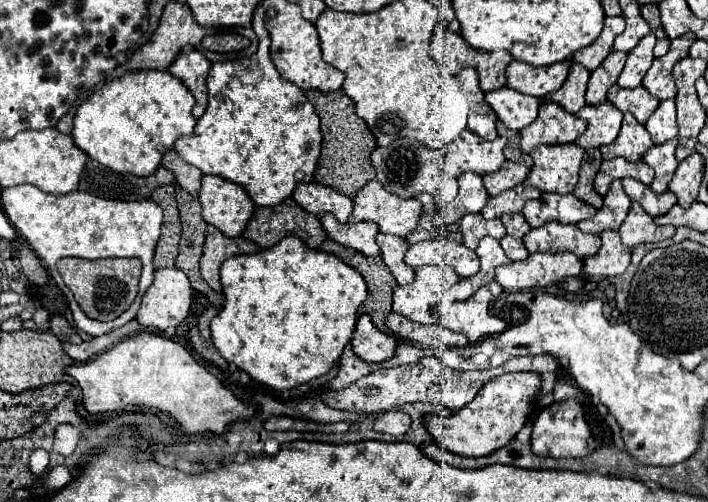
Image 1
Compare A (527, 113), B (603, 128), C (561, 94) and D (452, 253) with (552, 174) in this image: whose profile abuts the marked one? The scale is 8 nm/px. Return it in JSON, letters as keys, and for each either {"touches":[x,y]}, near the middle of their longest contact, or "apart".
{"A":"apart","B":{"touches":[580,145]},"C":"apart","D":"apart"}

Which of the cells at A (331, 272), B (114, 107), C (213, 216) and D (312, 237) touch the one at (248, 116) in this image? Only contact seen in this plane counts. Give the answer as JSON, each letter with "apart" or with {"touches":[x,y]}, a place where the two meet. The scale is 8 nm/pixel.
{"A":"apart","B":{"touches":[186,135]},"C":{"touches":[236,184]},"D":{"touches":[274,204]}}

